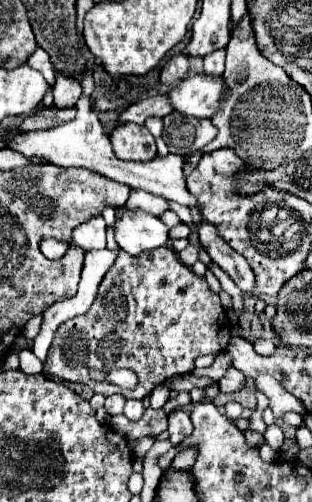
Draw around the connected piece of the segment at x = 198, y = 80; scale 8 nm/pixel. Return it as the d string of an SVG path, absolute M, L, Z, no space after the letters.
M196 74L184 78L176 88L170 90L170 100L174 110L186 116L210 118L218 106L222 106L222 98L230 88L224 78L206 78L206 74Z

